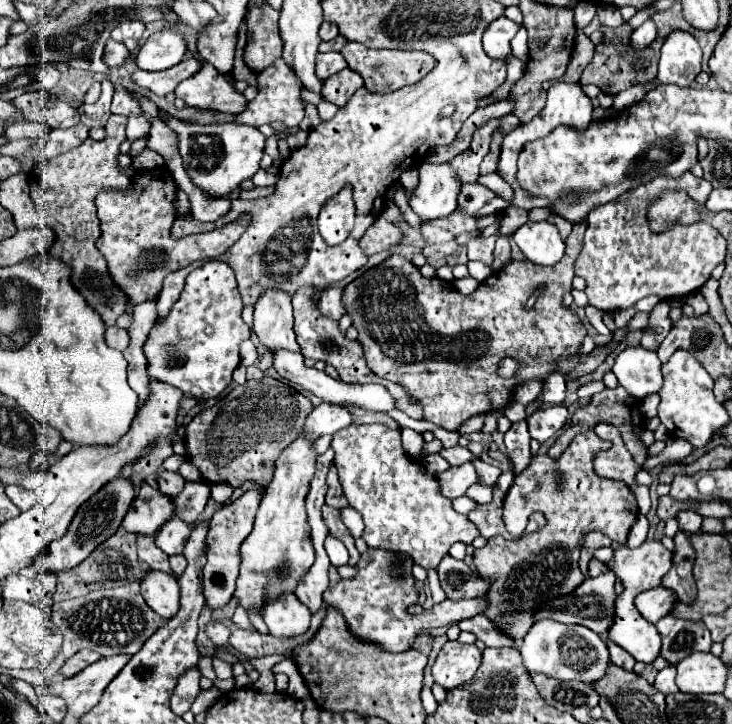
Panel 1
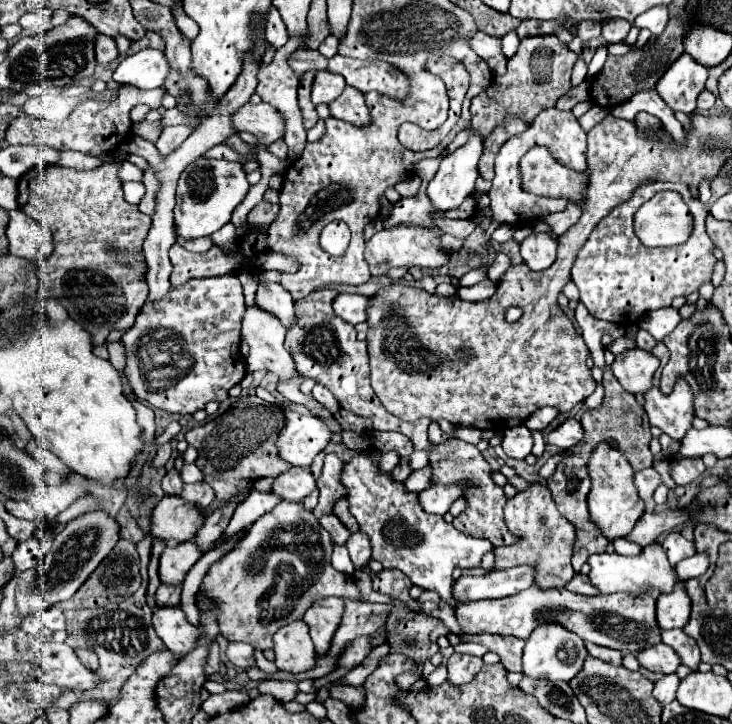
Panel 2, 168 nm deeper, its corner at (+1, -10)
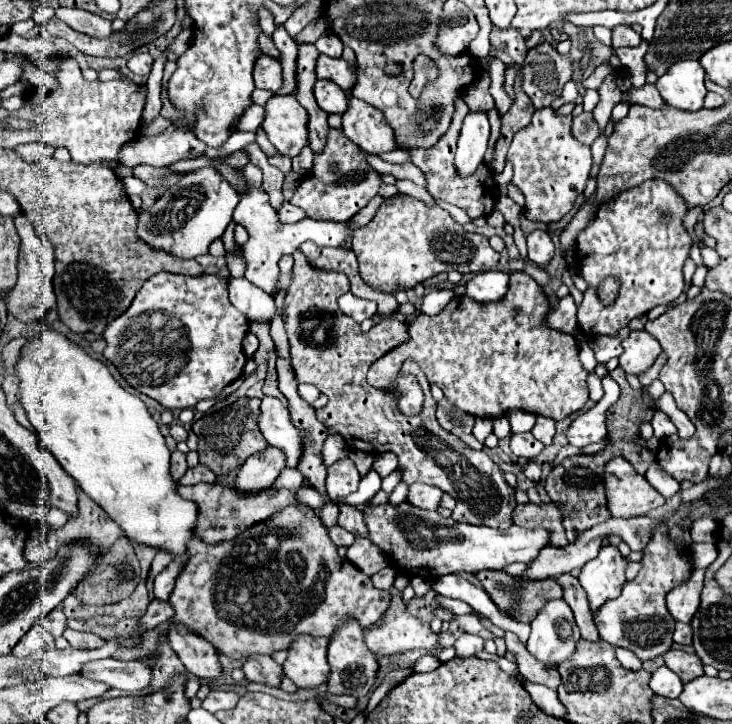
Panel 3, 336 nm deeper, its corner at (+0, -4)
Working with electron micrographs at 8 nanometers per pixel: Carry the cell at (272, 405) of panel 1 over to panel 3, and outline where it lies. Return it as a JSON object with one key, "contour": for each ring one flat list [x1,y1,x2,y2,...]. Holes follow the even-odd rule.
{"contour":[[239,398,237,402,223,406,219,410,203,414,199,420,193,422,193,432,199,436,199,460,201,464,209,466,217,476,227,476,235,468,243,466,249,456,255,452,265,450,269,444,257,428,259,416,259,400,257,398]]}

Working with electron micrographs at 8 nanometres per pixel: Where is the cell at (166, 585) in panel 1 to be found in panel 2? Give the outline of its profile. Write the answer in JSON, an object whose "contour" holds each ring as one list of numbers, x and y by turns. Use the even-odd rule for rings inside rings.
{"contour":[[160,606,154,608,152,626,174,656,186,656,198,638,198,628,186,620,180,606]]}

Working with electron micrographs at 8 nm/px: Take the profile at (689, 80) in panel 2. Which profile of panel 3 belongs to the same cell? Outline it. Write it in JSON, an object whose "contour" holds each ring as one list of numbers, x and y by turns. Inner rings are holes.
{"contour":[[681,60,657,80,657,88,667,106,697,112,703,108,703,100,707,94,703,80,705,72,697,60]]}

